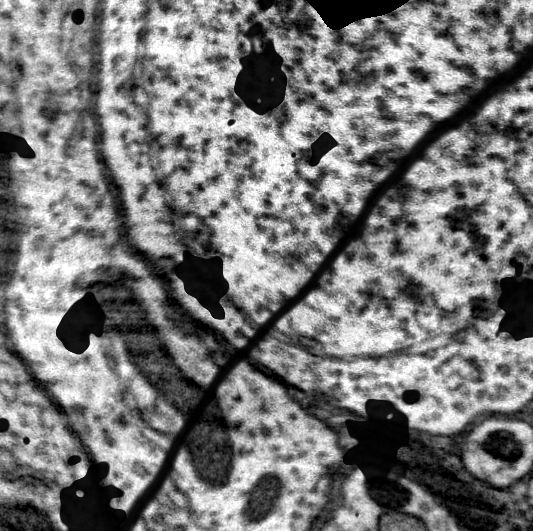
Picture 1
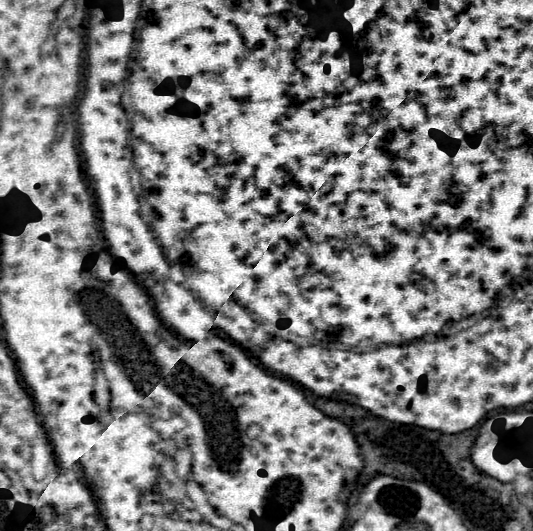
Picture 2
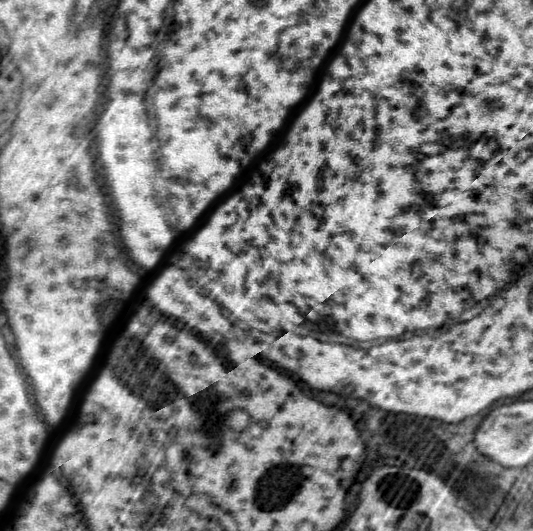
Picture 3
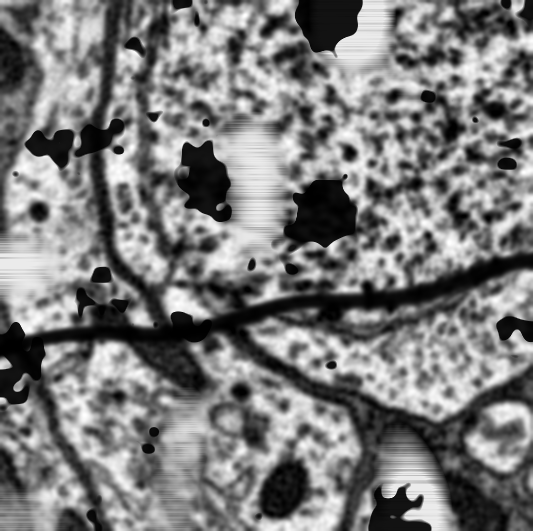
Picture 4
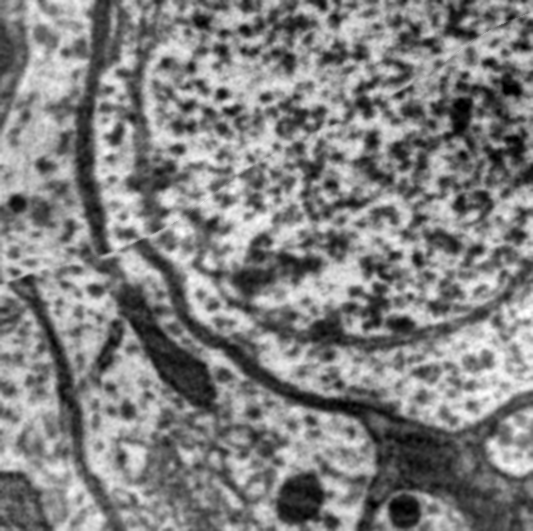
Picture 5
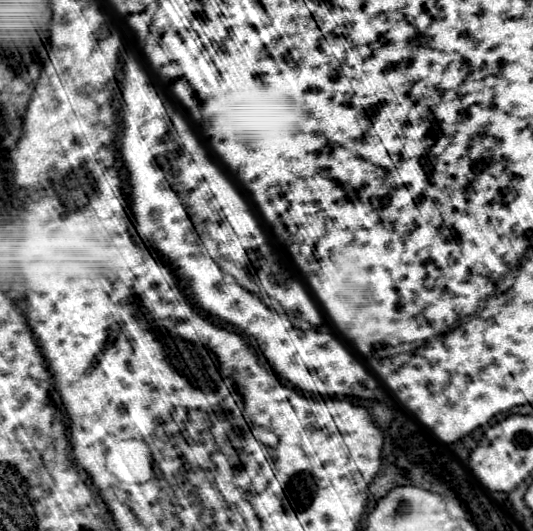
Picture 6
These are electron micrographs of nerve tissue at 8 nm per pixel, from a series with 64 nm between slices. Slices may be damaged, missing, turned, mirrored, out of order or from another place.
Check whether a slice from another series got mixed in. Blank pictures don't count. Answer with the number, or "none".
none

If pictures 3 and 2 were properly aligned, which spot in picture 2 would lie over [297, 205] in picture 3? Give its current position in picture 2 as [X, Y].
[336, 197]

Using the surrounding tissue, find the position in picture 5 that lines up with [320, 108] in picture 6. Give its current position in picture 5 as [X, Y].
[313, 104]

